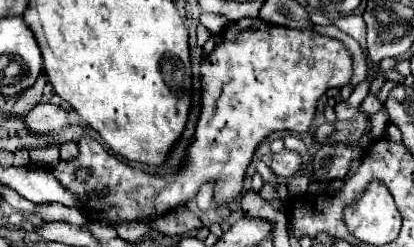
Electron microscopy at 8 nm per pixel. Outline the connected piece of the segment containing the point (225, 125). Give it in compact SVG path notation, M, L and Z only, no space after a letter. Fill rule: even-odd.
M246 17L234 23L228 23L222 31L222 41L214 47L210 55L202 59L200 65L200 83L202 83L202 103L200 115L196 121L194 139L188 145L186 165L174 175L150 175L142 169L134 169L122 163L116 155L108 153L96 139L82 137L78 145L78 157L70 161L58 161L50 167L50 173L72 191L82 203L88 221L102 221L108 225L116 223L134 223L134 221L152 221L164 217L170 209L186 205L194 199L204 183L214 183L214 203L228 205L244 193L244 177L248 165L258 149L258 145L276 131L306 133L316 117L318 101L330 87L344 87L352 77L352 55L338 41L316 31L296 31L286 27L272 27L274 23L264 23L258 17ZM78 167L88 167L92 171L90 181L76 183L74 173Z

